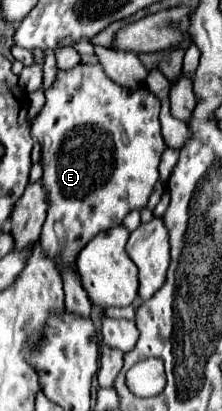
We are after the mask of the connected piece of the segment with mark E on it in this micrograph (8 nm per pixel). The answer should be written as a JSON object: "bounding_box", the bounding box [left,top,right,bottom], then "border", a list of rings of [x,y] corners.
{"bounding_box":[31,63,165,273],"border":[[[79,63],[75,69],[71,71],[59,71],[57,73],[57,79],[53,83],[53,87],[45,93],[47,97],[47,103],[45,107],[41,109],[41,113],[33,119],[31,123],[31,135],[37,137],[37,141],[41,143],[41,163],[43,163],[43,181],[45,181],[45,189],[49,189],[49,197],[53,197],[53,205],[49,207],[49,217],[43,225],[43,231],[41,231],[41,249],[43,253],[55,261],[59,273],[63,273],[63,269],[73,269],[77,271],[75,267],[75,261],[77,261],[77,255],[79,251],[99,233],[99,231],[105,231],[105,229],[111,229],[115,225],[121,225],[125,215],[129,211],[135,211],[135,209],[143,209],[151,197],[151,193],[155,191],[155,185],[159,181],[159,161],[161,161],[161,155],[165,151],[165,143],[163,143],[163,137],[161,137],[161,129],[159,129],[159,109],[161,109],[161,103],[159,99],[147,91],[147,87],[139,87],[137,91],[127,91],[127,89],[121,89],[117,83],[113,83],[101,69],[101,65],[85,65],[85,63]]]}

